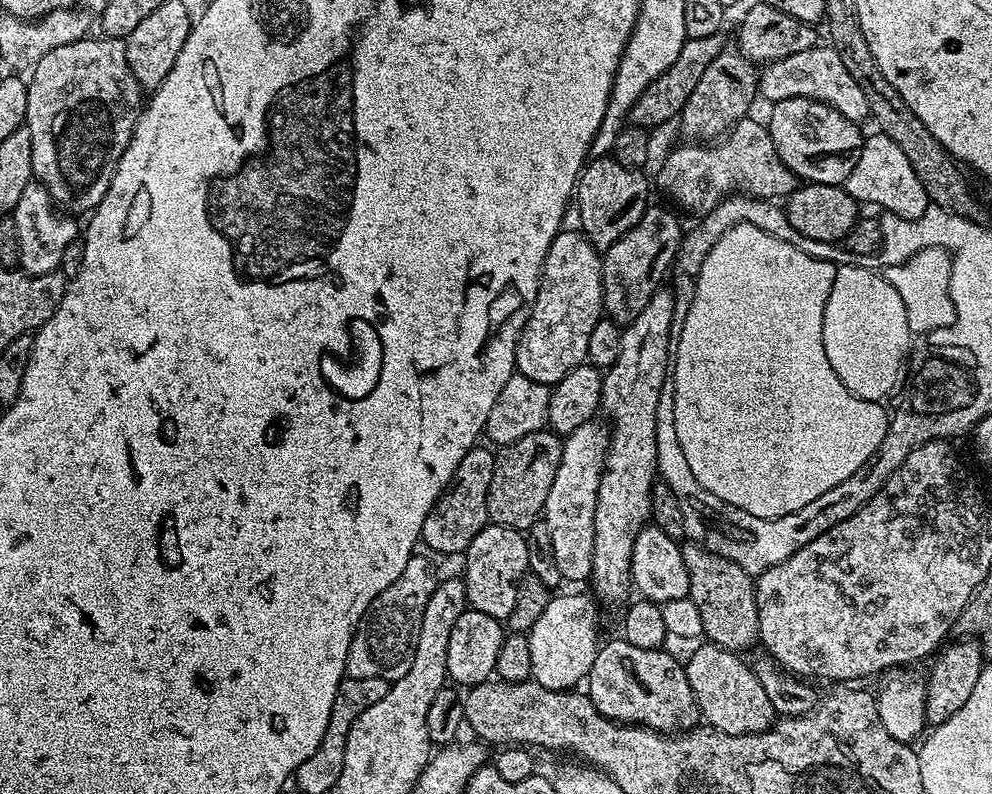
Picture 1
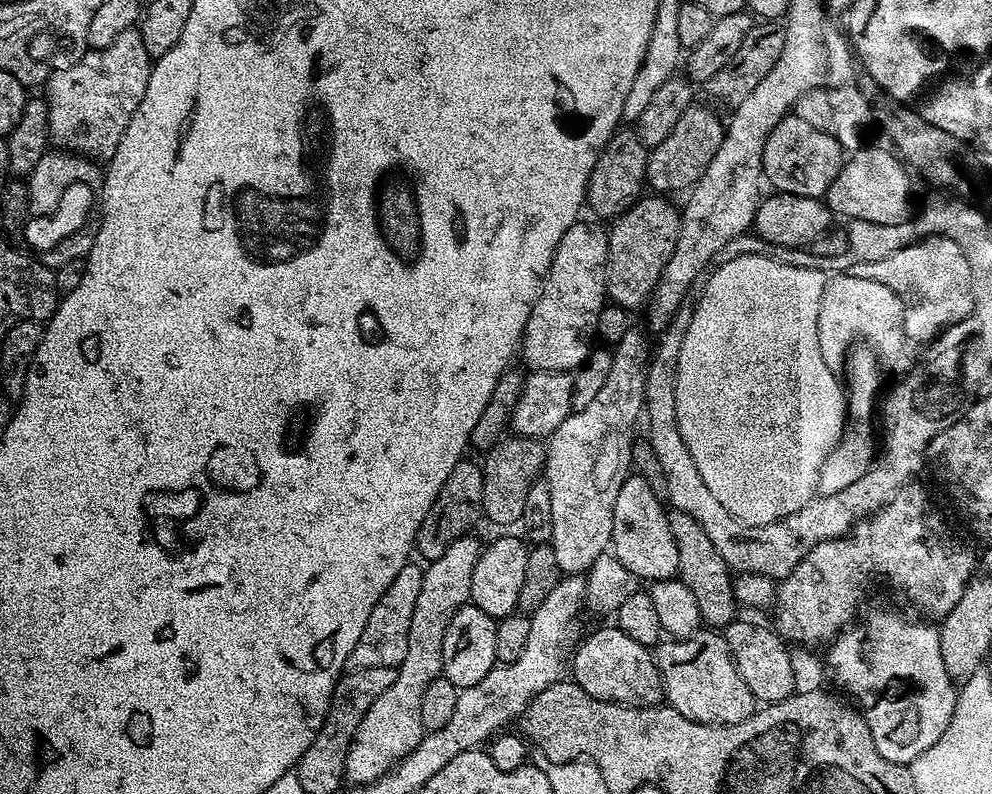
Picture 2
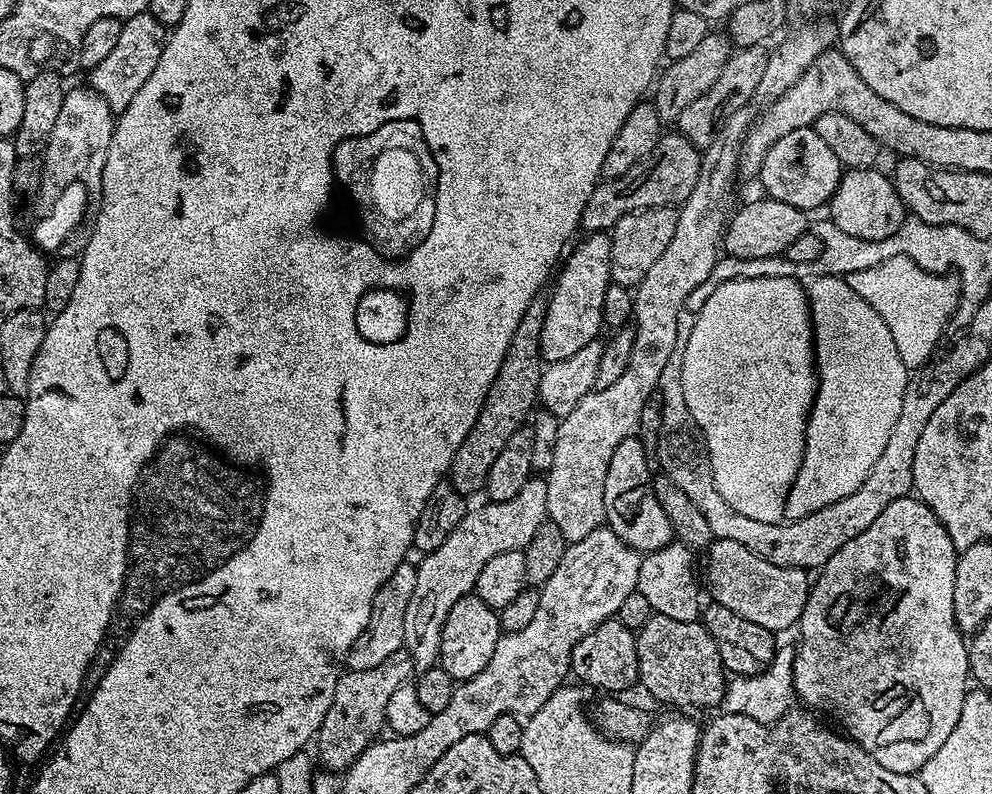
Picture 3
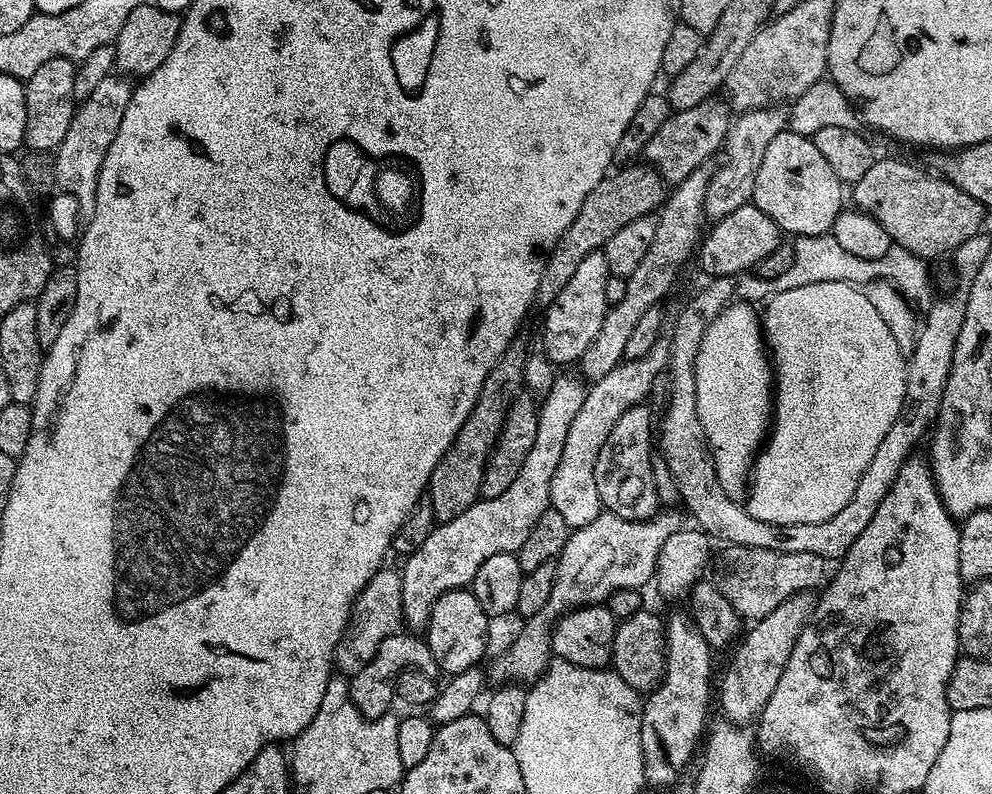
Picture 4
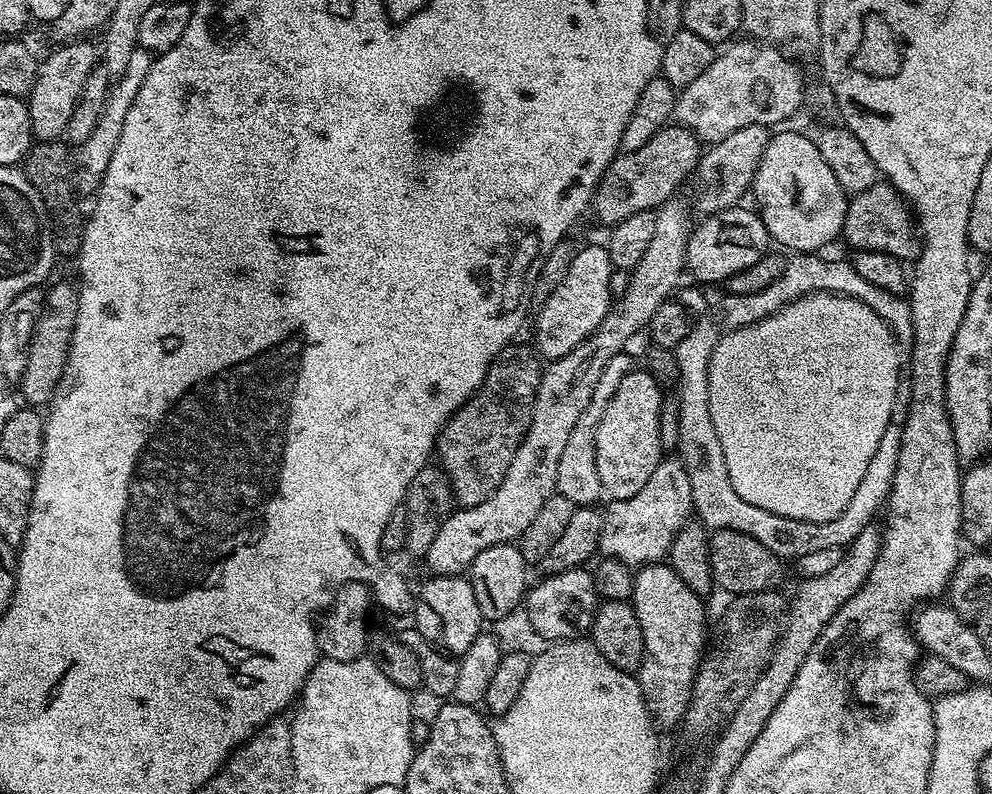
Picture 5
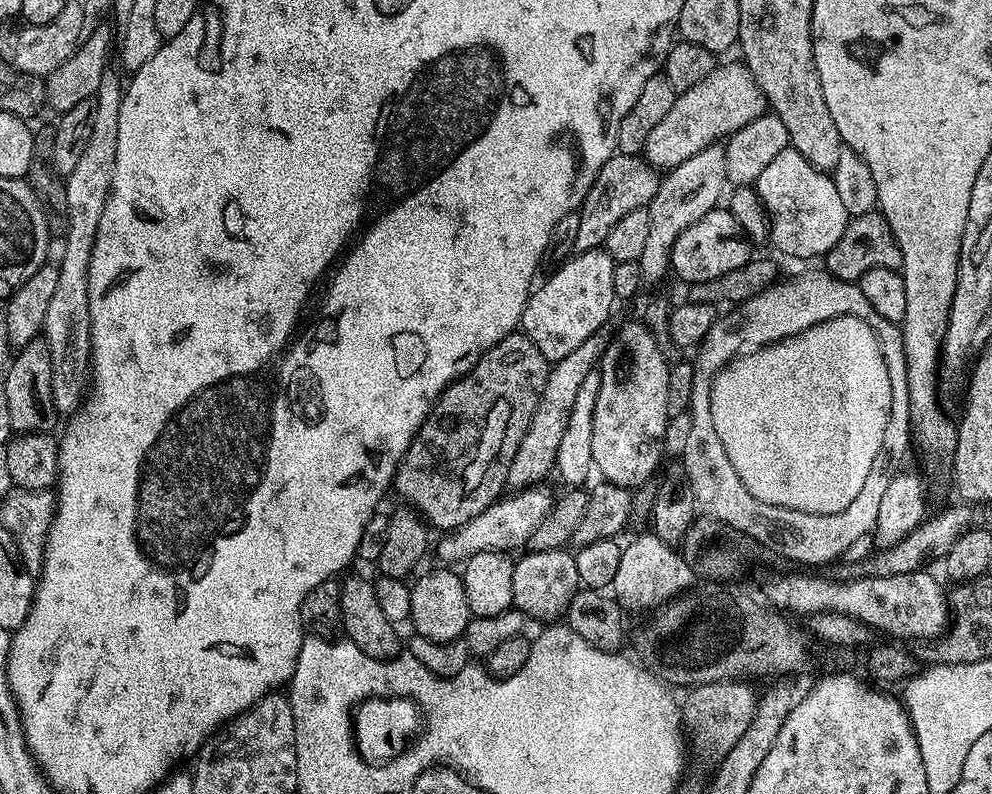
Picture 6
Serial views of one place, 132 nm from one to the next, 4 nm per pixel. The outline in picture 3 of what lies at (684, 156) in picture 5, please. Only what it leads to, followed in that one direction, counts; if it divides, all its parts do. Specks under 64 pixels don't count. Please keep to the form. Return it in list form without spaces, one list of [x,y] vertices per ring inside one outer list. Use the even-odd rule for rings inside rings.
[[[763,47],[741,48],[733,51],[728,57],[726,66],[722,66],[722,74],[714,81],[714,86],[702,94],[695,102],[690,102],[686,110],[682,110],[678,121],[679,131],[698,149],[709,148],[714,142],[720,125],[734,110],[749,107],[750,101],[755,97],[758,90],[758,82],[762,82],[762,74],[768,65],[769,53],[763,52]],[[749,100],[749,101],[748,101]]]

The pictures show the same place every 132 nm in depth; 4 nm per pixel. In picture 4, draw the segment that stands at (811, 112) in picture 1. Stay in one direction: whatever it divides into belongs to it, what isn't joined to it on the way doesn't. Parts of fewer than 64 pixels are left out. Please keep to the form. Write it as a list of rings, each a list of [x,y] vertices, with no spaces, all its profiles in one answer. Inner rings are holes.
[[[785,130],[778,134],[778,138],[770,141],[770,146],[766,146],[762,166],[758,166],[758,178],[754,178],[751,203],[756,204],[758,210],[762,210],[762,214],[774,218],[781,233],[788,235],[789,232],[793,238],[829,235],[838,214],[845,207],[844,200],[846,204],[845,185],[838,178],[838,174],[834,174],[830,162],[826,162],[826,158],[822,158],[818,146],[814,146],[811,138]]]

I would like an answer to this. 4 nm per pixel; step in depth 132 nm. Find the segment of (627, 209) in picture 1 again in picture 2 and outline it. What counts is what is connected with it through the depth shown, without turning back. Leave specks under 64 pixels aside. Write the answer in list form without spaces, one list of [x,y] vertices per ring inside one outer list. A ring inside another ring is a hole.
[[[624,126],[612,135],[610,142],[600,151],[598,162],[588,179],[587,207],[592,207],[596,216],[615,218],[640,199],[646,188],[649,149],[640,140],[640,135],[631,127]]]

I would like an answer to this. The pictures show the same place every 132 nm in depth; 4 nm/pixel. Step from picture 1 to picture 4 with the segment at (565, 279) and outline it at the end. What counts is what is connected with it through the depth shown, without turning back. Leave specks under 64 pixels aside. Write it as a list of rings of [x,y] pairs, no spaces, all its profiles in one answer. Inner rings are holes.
[[[603,251],[586,254],[586,258],[582,258],[578,270],[574,270],[570,282],[566,282],[566,286],[562,286],[562,290],[555,302],[547,305],[545,312],[548,313],[544,316],[544,341],[542,341],[542,347],[553,364],[557,366],[563,366],[563,364],[575,365],[582,358],[582,354],[586,354],[586,346],[590,346],[590,342],[594,342],[595,336],[598,335],[598,329],[602,326],[602,318],[608,313],[610,307],[606,302],[606,282],[609,275]]]

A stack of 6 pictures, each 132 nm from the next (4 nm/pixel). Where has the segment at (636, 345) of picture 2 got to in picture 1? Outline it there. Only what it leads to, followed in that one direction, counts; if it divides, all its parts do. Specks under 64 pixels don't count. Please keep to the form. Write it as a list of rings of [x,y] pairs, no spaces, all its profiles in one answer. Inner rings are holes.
[[[594,418],[578,430],[574,430],[562,440],[562,458],[558,462],[558,474],[554,474],[554,486],[550,486],[550,494],[546,494],[546,506],[542,513],[542,523],[550,530],[550,546],[554,546],[554,562],[558,562],[558,570],[565,581],[587,581],[592,575],[594,562],[594,510],[598,502],[598,486],[604,473],[604,457],[608,451],[610,428],[607,423],[599,424]]]

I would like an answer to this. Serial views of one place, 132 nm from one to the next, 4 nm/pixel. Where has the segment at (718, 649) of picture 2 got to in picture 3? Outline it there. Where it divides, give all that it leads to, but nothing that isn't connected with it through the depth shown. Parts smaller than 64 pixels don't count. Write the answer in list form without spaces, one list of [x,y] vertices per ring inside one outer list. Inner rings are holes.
[[[655,613],[636,633],[639,687],[656,700],[673,704],[676,710],[712,708],[724,699],[726,669],[718,654],[714,638],[699,619],[680,622]]]

